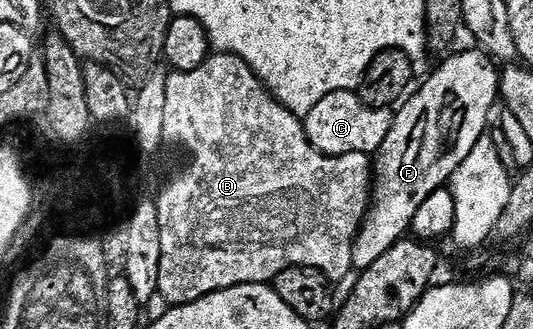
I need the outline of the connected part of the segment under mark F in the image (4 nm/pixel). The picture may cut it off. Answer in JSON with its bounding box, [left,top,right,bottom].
[352,49,500,271]

